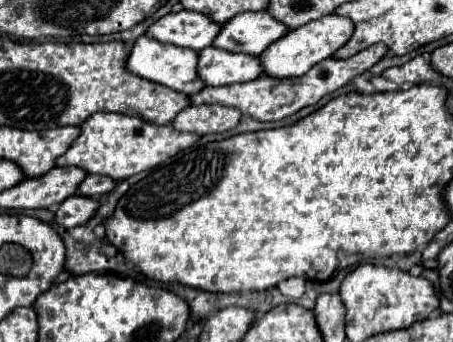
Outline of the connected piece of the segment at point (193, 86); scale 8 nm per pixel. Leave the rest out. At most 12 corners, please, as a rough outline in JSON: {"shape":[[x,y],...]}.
{"shape":[[138,37],[126,69],[180,93],[204,87],[196,51]]}

